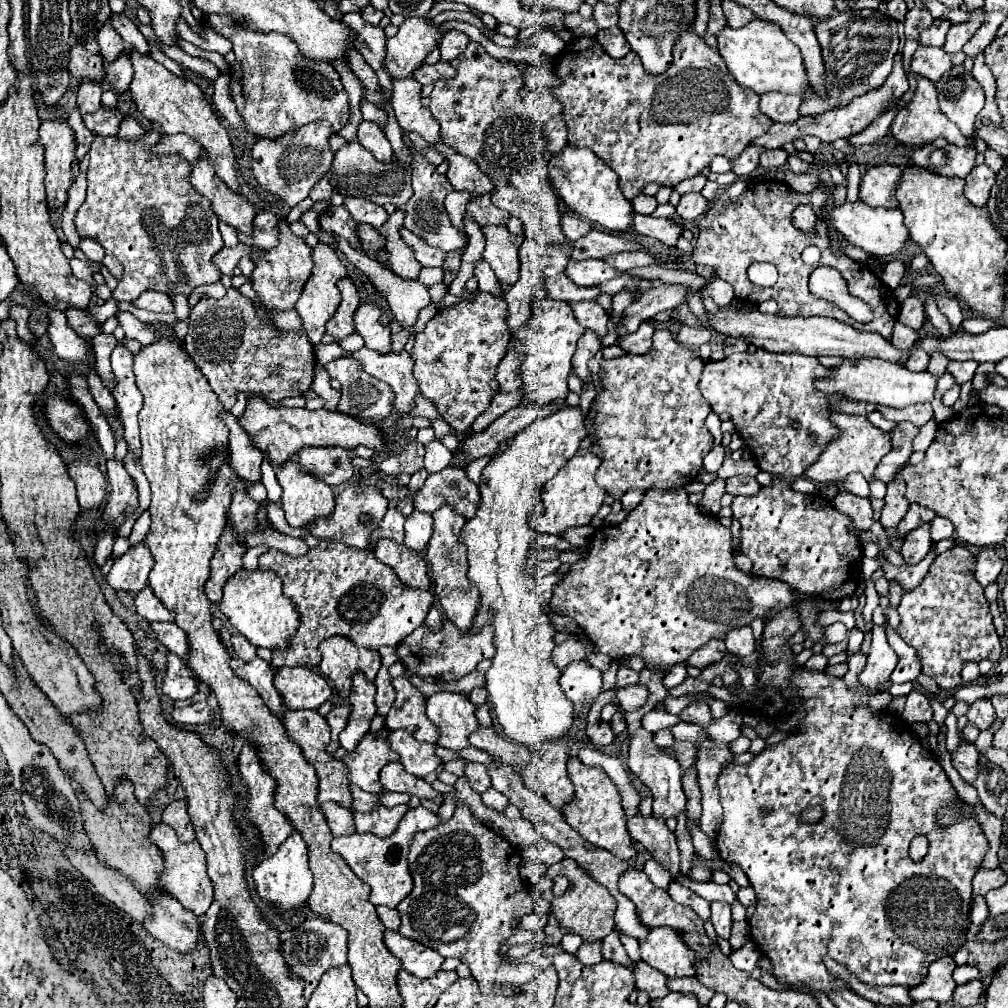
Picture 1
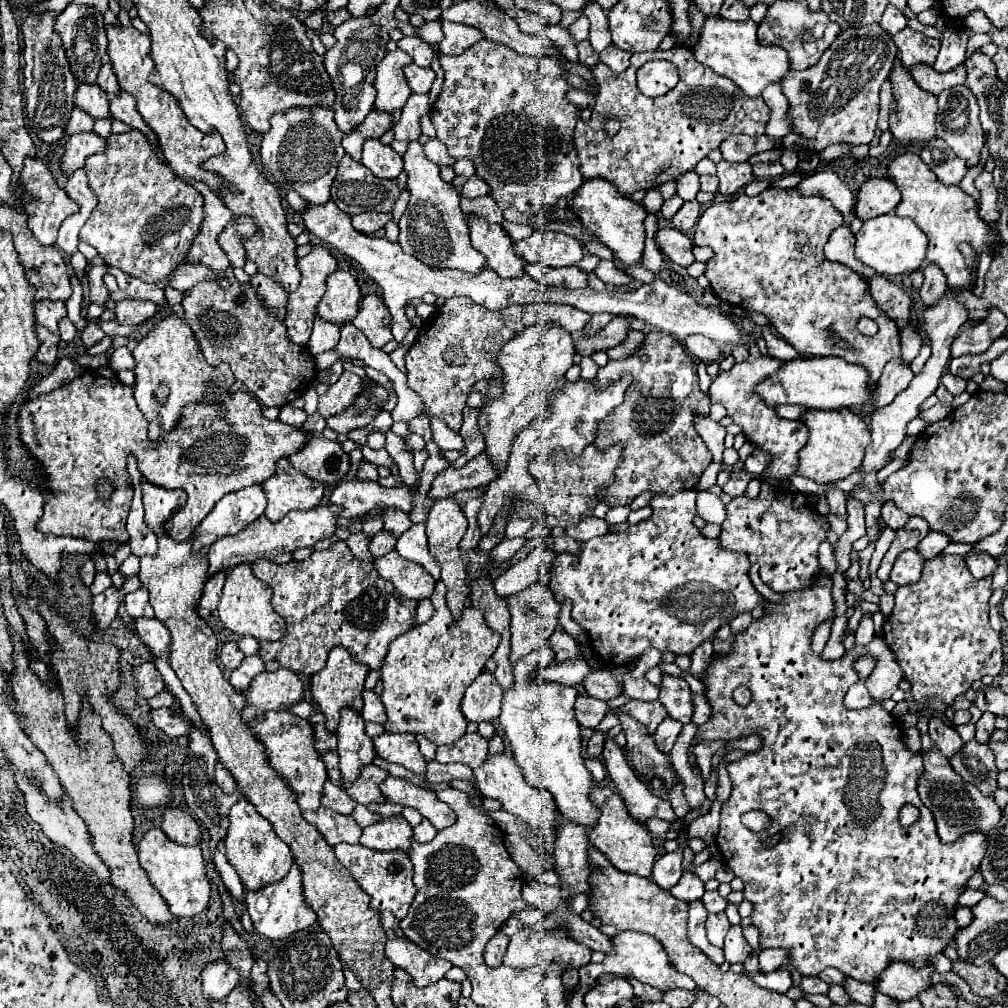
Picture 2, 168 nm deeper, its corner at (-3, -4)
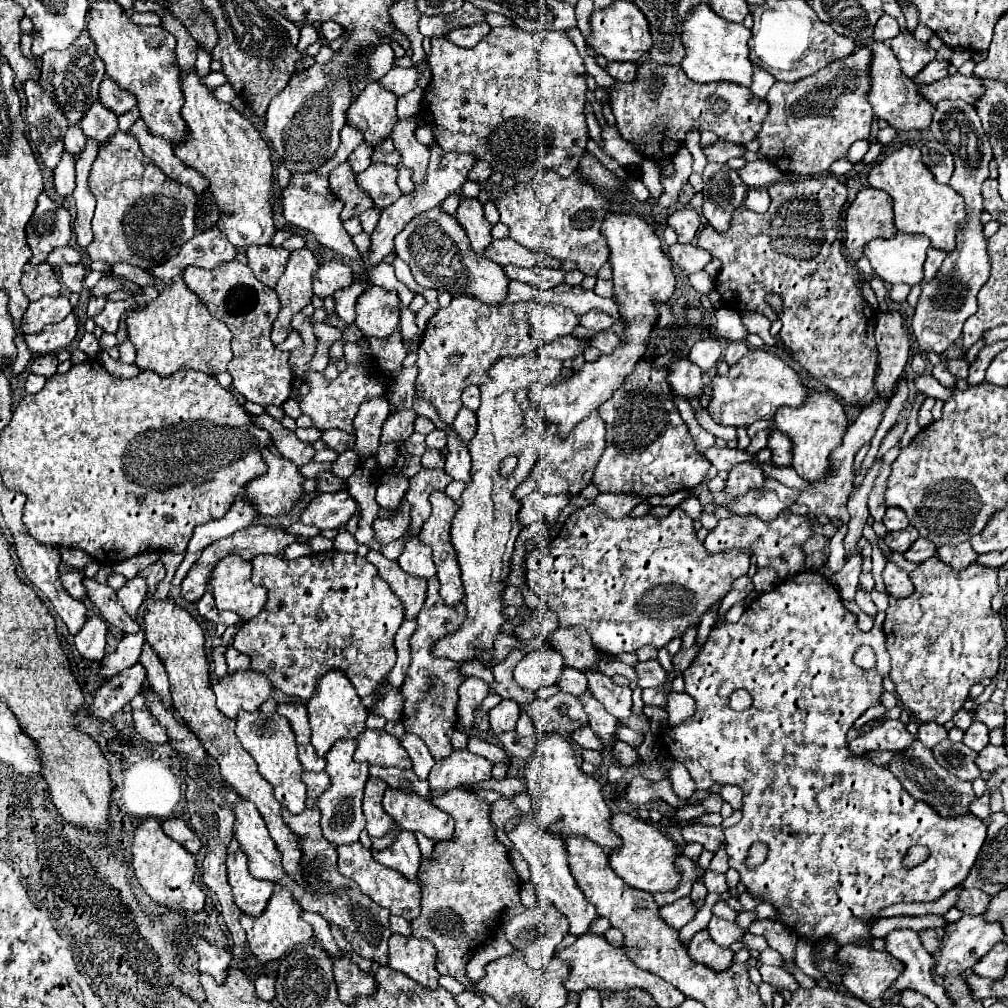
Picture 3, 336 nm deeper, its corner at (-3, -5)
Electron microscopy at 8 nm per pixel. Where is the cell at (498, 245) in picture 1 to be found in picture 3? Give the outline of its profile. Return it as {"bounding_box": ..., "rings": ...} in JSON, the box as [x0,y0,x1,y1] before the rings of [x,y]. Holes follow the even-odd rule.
{"bounding_box":[455,199,493,257],"rings":[[[465,199],[459,203],[455,217],[467,231],[473,253],[477,257],[485,257],[485,249],[487,245],[491,245],[493,237],[491,237],[491,223],[485,219],[483,213],[483,205],[477,199]]]}

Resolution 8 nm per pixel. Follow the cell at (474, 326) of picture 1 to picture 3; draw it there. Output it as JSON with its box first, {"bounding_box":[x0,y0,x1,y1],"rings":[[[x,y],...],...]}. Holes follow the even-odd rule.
{"bounding_box":[417,297,579,423],"rings":[[[455,297],[449,307],[439,309],[427,323],[417,353],[417,395],[429,401],[441,421],[453,423],[461,409],[461,393],[469,385],[489,381],[489,367],[505,355],[533,353],[545,343],[573,333],[579,317],[561,305],[539,305],[537,301],[483,305],[475,297]]]}

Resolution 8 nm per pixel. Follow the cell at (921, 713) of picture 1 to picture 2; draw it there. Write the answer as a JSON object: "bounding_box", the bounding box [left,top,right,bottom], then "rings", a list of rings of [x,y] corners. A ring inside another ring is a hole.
{"bounding_box":[929,716,963,758],"rings":[[[933,716],[929,720],[929,736],[931,736],[933,744],[941,750],[941,754],[947,758],[951,758],[963,746],[963,740],[955,732],[955,728],[947,726],[947,722],[939,716]]]}

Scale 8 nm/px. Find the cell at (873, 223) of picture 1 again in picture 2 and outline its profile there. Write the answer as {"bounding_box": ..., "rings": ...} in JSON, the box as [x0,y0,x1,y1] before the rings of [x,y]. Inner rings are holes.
{"bounding_box":[855,212,927,276],"rings":[[[889,212],[867,220],[863,228],[855,234],[855,256],[865,266],[871,266],[877,274],[883,276],[911,274],[923,266],[927,242],[927,236],[917,228],[917,224],[913,224],[913,220],[899,218],[897,214]]]}

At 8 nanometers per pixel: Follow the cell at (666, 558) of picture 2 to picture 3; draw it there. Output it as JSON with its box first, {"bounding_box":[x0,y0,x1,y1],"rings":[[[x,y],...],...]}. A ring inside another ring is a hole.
{"bounding_box":[525,505,749,655],"rings":[[[593,505],[585,507],[585,509],[577,509],[575,513],[569,515],[569,519],[561,525],[561,533],[549,543],[549,545],[539,545],[533,555],[529,557],[527,561],[527,567],[525,567],[525,575],[527,575],[527,585],[541,597],[547,601],[547,605],[557,613],[559,617],[559,625],[561,627],[575,627],[575,625],[581,625],[587,629],[587,633],[591,635],[593,639],[593,645],[595,649],[599,649],[601,653],[605,655],[619,655],[619,653],[635,653],[639,647],[643,645],[655,645],[657,649],[659,647],[665,647],[669,641],[673,639],[679,639],[683,637],[683,633],[689,629],[689,627],[697,627],[699,621],[703,619],[703,615],[717,603],[721,601],[729,591],[731,591],[731,585],[735,583],[735,579],[739,579],[741,575],[747,575],[749,571],[749,553],[747,551],[739,551],[739,549],[731,549],[731,551],[721,551],[717,555],[709,555],[703,547],[703,543],[695,537],[695,529],[693,529],[693,519],[681,509],[681,507],[673,507],[669,511],[669,515],[665,517],[649,517],[649,515],[643,515],[643,517],[623,517],[623,519],[609,519],[609,517],[603,517]]]}

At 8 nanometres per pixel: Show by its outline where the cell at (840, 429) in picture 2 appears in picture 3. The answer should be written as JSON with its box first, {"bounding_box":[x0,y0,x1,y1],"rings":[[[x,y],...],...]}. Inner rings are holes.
{"bounding_box":[775,391,847,481],"rings":[[[815,391],[811,393],[811,397],[807,397],[803,407],[781,407],[775,413],[775,425],[779,431],[787,433],[793,439],[793,469],[809,481],[819,481],[823,477],[827,477],[827,473],[831,471],[831,451],[837,449],[843,441],[843,435],[847,431],[847,415],[843,405],[833,399],[829,393],[821,393]]]}

